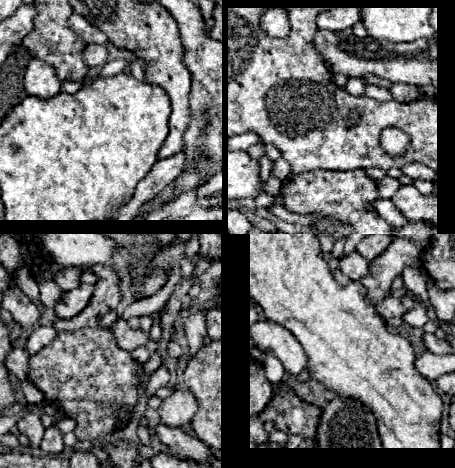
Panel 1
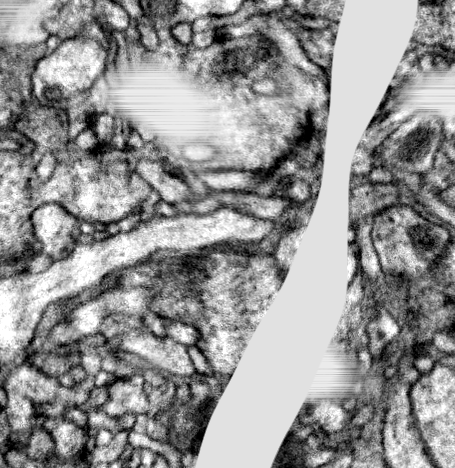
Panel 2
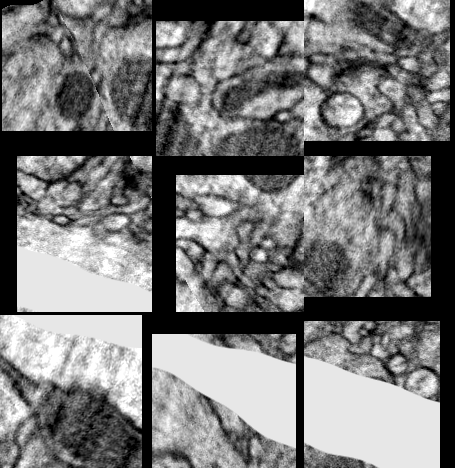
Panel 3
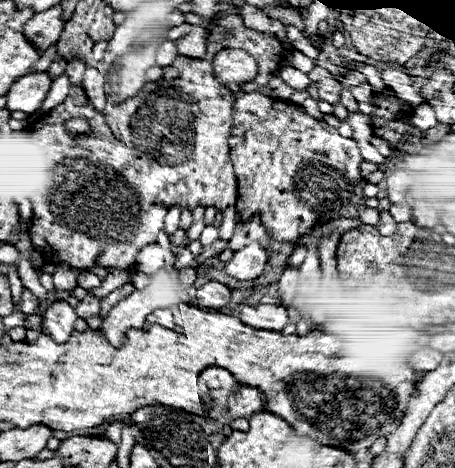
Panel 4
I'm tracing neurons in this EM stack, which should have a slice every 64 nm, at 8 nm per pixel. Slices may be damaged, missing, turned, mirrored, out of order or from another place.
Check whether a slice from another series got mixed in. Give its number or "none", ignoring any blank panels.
none

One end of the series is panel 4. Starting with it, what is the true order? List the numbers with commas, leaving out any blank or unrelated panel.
4, 3, 1, 2

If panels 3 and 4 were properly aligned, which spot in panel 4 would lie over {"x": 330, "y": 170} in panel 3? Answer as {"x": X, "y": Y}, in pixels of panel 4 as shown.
{"x": 277, "y": 115}

